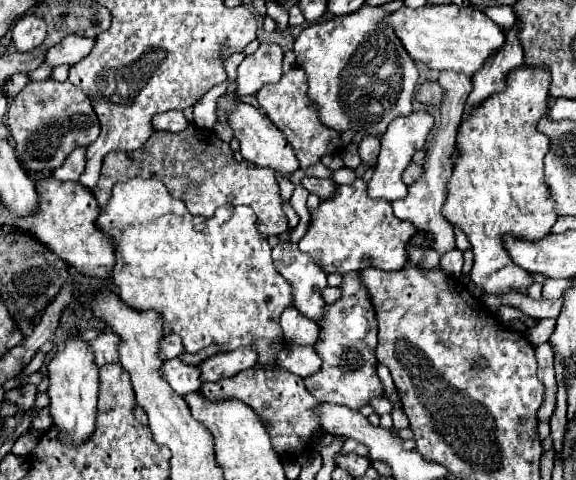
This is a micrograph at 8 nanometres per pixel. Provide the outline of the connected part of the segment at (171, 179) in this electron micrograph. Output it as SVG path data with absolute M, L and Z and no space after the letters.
M190 125L180 133L154 131L154 135L138 151L122 153L112 151L106 155L98 185L92 189L100 207L106 207L114 183L126 179L160 179L174 199L184 201L192 215L212 217L218 207L224 205L248 205L258 217L258 231L262 237L282 235L288 231L288 217L282 211L280 187L276 183L274 171L266 167L254 167L246 161L236 163L228 143L216 139L214 135L204 135L202 129Z

